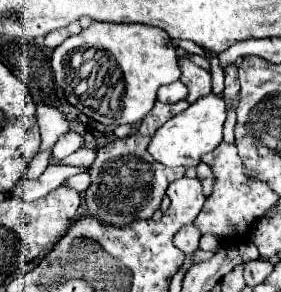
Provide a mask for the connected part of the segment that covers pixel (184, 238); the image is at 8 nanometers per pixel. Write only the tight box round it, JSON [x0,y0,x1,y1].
[174,226,200,254]

